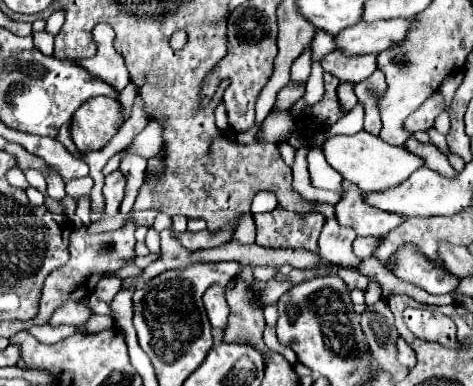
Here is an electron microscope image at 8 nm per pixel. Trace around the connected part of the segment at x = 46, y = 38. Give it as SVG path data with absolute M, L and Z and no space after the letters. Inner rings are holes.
M40 31L40 33L32 33L34 37L34 45L44 53L44 55L52 55L54 49L54 35L48 31Z

